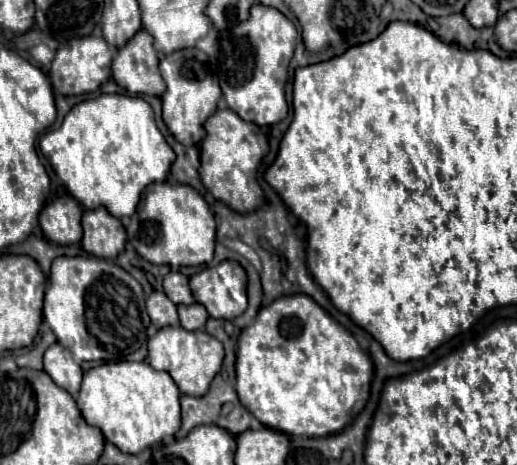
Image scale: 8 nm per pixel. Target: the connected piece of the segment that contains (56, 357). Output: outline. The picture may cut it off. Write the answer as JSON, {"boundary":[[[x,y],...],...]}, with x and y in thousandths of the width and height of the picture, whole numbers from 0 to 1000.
{"boundary":[[[101,740],[85,761],[85,800],[97,804],[97,813],[139,847],[139,856],[151,852],[155,822],[159,822],[159,791],[151,778],[143,778],[139,761],[120,740]]]}

